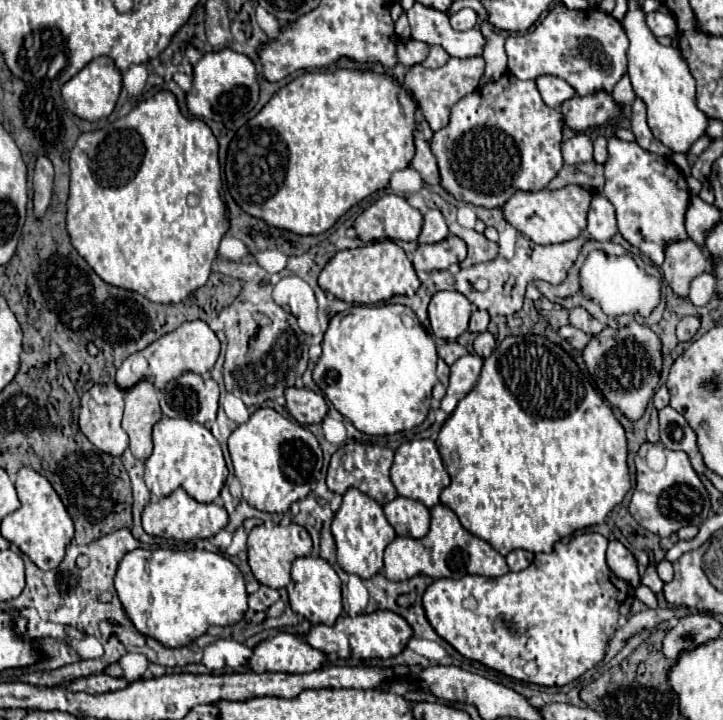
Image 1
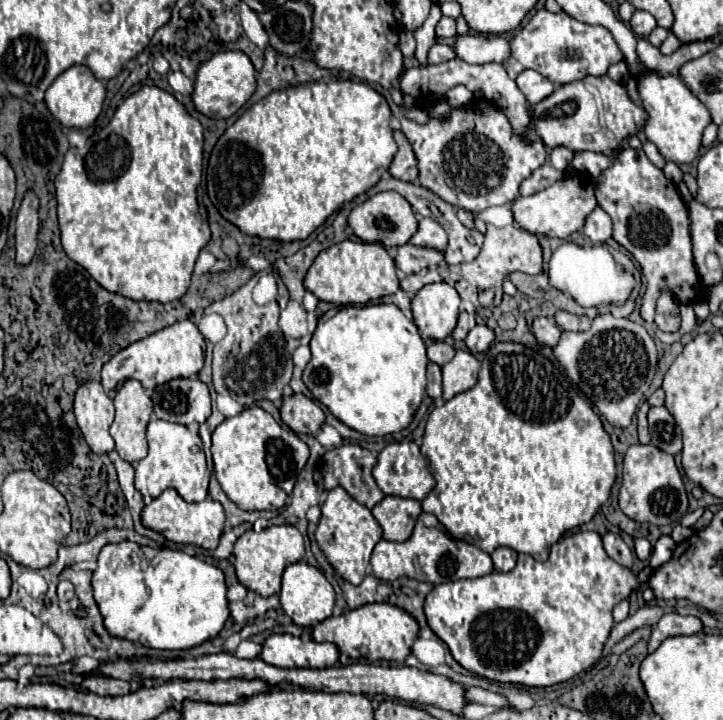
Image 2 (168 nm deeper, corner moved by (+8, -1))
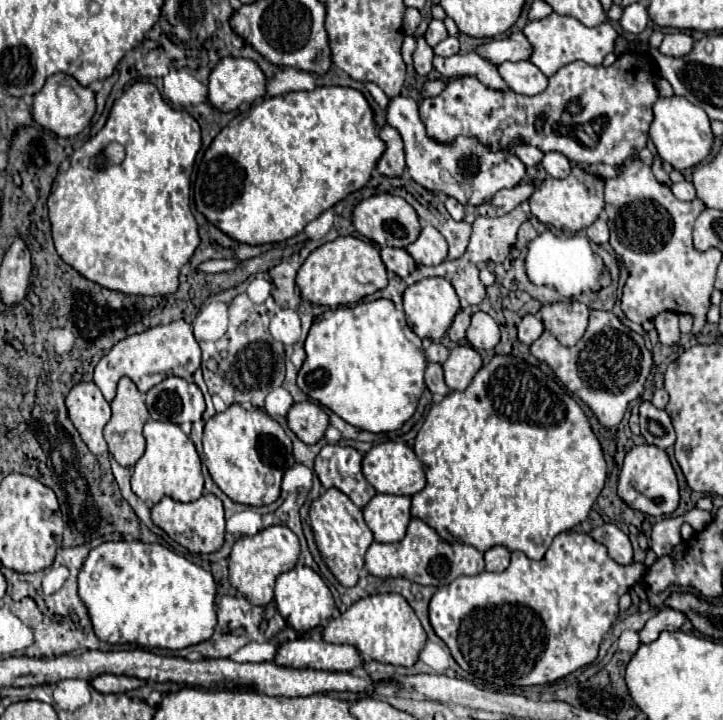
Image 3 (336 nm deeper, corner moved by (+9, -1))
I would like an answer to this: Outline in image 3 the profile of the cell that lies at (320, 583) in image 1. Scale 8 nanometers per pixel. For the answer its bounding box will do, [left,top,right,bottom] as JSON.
[275,564,335,634]

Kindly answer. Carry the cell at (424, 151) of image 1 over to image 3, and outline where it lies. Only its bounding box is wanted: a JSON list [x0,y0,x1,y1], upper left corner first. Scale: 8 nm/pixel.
[377,126,405,178]

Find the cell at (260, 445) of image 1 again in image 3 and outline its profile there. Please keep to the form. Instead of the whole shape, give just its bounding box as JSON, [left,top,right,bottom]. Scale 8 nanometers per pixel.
[203,404,293,506]

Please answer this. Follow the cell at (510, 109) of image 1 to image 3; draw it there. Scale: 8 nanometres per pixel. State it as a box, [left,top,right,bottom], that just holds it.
[387,98,527,206]

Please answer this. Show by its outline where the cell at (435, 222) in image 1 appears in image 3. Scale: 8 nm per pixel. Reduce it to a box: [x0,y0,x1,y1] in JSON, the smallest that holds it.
[407,226,447,266]

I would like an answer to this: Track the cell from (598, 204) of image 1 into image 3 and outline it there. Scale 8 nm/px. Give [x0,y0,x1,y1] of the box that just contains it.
[585,216,609,244]

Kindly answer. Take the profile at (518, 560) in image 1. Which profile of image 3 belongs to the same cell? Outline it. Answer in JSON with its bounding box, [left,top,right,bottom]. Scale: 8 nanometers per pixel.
[485,546,511,572]

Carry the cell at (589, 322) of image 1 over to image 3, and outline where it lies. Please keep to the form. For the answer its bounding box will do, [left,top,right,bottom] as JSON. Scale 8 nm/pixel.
[541,300,589,346]

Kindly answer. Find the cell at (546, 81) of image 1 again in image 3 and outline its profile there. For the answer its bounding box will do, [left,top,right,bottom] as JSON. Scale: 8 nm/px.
[499,62,547,96]

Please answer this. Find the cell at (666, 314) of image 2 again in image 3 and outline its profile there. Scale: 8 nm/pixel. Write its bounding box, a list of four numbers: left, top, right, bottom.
[655,312,679,344]

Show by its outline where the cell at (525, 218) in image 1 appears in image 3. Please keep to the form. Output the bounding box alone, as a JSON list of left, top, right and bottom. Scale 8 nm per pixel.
[529,166,603,232]

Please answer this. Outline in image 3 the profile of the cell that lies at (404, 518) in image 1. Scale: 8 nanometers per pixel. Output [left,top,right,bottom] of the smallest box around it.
[365,494,411,542]

